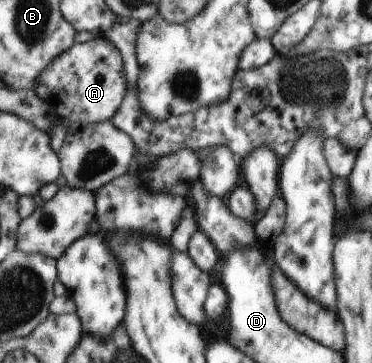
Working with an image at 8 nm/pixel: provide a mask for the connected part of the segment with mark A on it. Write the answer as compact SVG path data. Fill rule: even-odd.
M104 37L74 44L50 61L38 79L40 81L35 91L69 125L72 122L90 125L112 120L128 95L129 79L125 73L125 60L117 46Z

